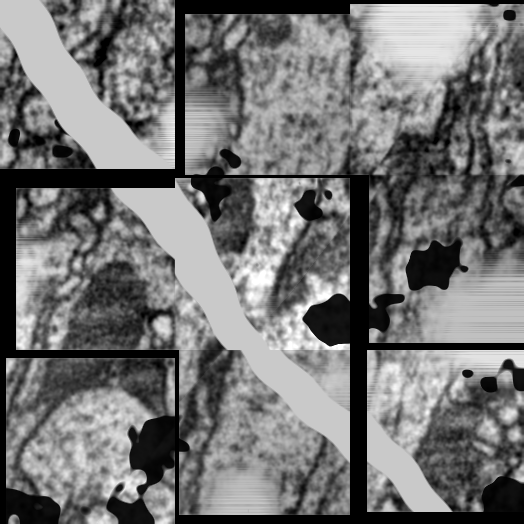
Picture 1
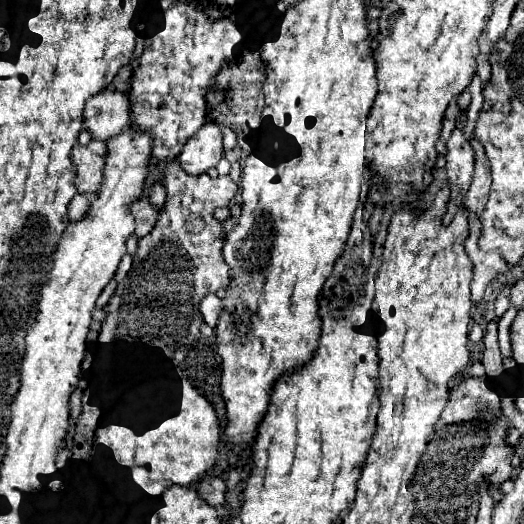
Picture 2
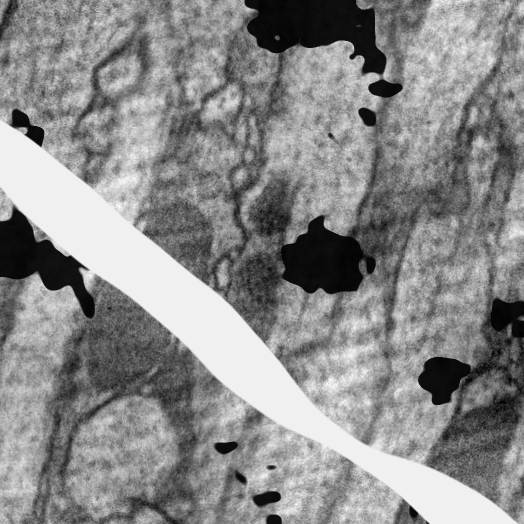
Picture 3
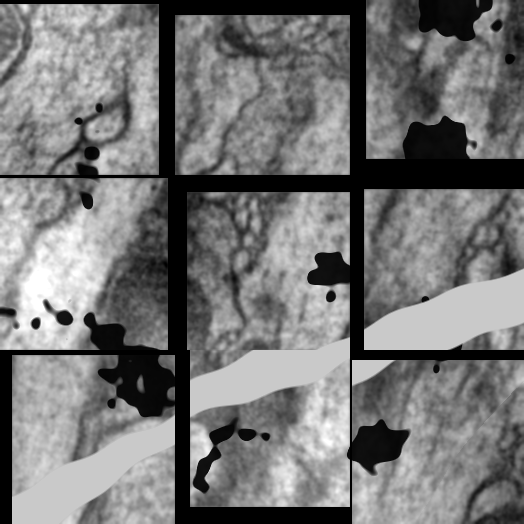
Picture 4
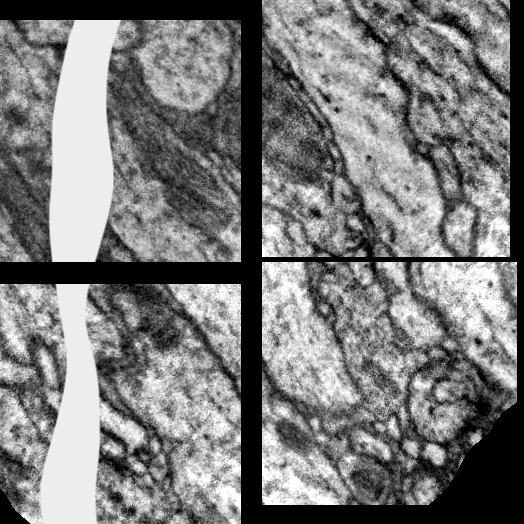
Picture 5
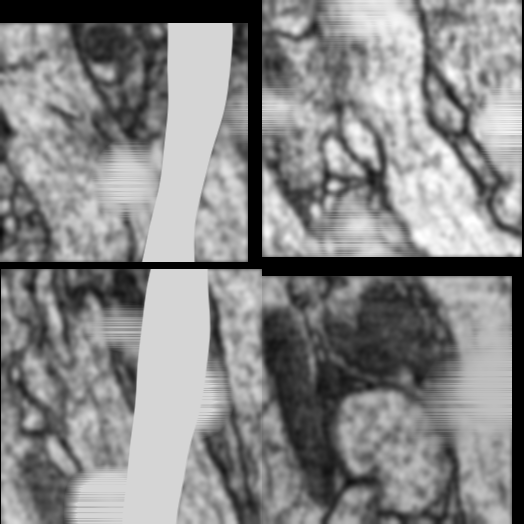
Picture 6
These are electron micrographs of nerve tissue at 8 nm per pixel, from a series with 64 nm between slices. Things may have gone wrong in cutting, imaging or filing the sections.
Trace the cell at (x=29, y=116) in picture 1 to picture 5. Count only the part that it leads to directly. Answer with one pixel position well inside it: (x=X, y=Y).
(x=459, y=220)

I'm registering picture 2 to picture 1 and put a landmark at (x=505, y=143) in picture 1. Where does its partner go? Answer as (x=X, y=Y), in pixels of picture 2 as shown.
(x=505, y=154)

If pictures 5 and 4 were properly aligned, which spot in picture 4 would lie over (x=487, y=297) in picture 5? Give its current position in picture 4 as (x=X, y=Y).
(x=152, y=46)

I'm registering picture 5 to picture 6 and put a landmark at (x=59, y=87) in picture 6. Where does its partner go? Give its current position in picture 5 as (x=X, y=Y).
(x=309, y=491)

